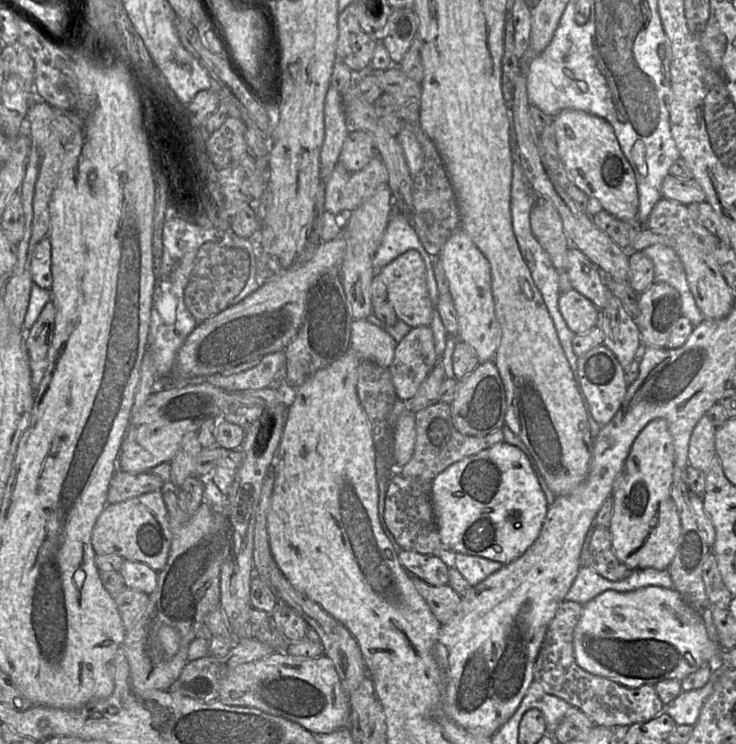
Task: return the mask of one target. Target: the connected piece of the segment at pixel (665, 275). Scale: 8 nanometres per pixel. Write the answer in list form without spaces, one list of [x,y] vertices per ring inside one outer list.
[[[655,244],[641,250],[653,263],[655,280],[685,292],[688,287],[684,267],[675,251],[666,245]]]

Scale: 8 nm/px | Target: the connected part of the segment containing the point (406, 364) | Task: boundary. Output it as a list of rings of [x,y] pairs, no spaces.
[[[425,326],[411,328],[403,339],[397,342],[394,359],[388,367],[397,397],[403,401],[412,400],[436,362],[432,330]]]

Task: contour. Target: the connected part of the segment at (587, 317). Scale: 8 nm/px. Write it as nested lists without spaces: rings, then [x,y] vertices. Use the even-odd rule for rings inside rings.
[[[574,289],[561,293],[558,309],[568,328],[575,334],[585,333],[598,324],[600,309]]]

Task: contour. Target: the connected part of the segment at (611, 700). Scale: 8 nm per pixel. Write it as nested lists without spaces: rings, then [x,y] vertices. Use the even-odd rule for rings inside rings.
[[[564,600],[548,625],[545,639],[541,646],[534,668],[534,681],[541,684],[543,690],[554,695],[571,706],[585,713],[596,726],[625,728],[632,724],[649,721],[664,712],[665,704],[660,700],[654,685],[643,685],[637,688],[625,687],[612,679],[589,673],[576,662],[573,649],[573,634],[580,620],[584,605]]]

